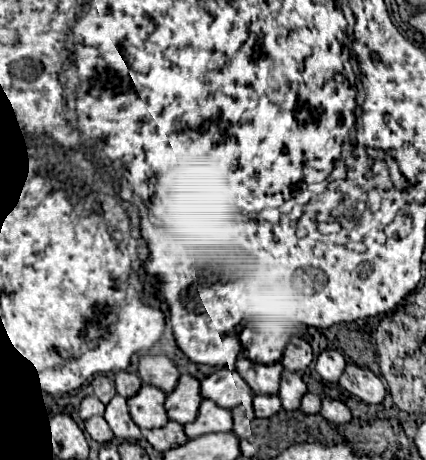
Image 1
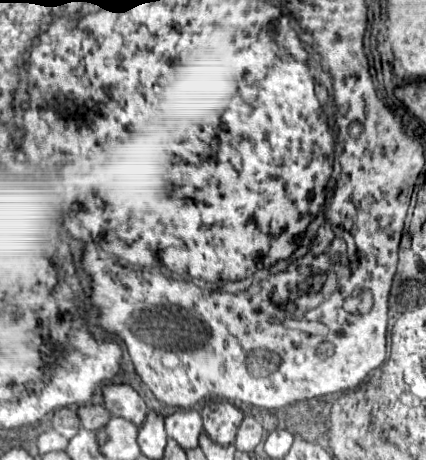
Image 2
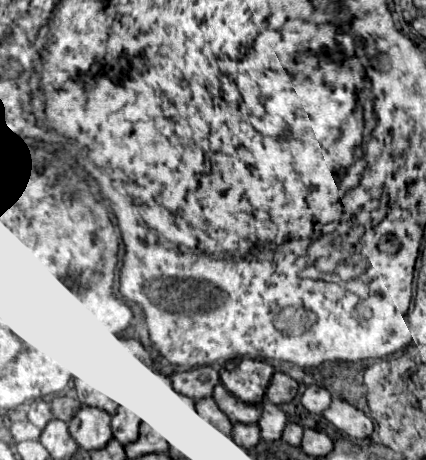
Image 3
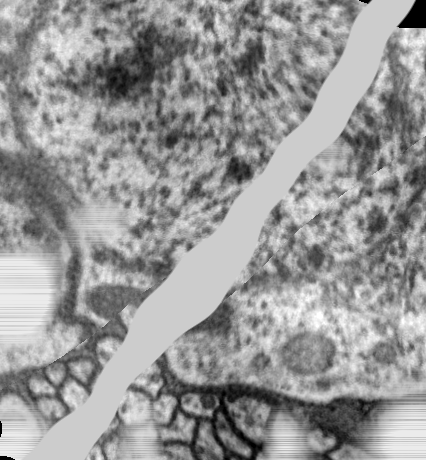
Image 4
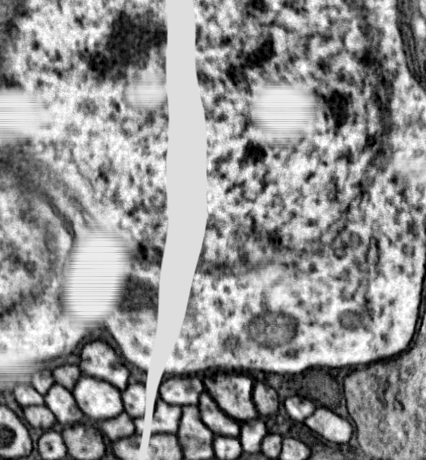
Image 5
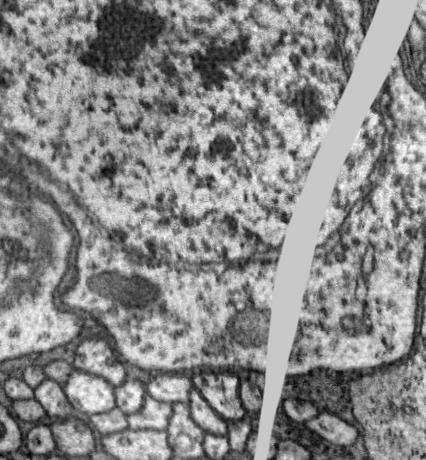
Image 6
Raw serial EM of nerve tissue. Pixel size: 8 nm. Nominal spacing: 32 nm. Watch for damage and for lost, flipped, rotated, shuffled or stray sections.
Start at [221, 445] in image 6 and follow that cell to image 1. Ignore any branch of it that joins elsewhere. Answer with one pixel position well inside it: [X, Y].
[265, 406]

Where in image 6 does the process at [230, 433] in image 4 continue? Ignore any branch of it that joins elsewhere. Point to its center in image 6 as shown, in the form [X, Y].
[203, 414]

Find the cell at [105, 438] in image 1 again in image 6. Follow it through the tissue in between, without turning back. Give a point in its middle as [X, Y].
[30, 411]

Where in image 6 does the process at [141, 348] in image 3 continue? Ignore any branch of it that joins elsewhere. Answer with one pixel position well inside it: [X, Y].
[94, 357]

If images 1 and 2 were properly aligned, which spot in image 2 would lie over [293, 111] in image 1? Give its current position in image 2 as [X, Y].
[264, 183]

